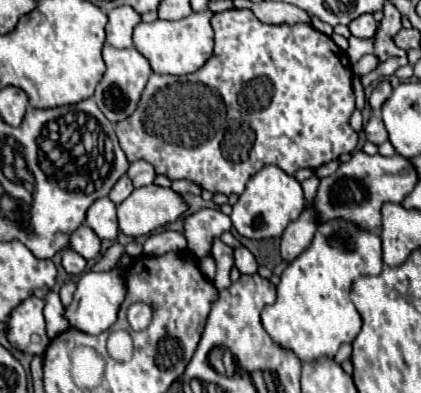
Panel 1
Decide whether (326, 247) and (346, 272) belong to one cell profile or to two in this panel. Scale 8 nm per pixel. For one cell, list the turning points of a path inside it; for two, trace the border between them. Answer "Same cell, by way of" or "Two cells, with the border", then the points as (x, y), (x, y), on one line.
Same cell, by way of (333, 262)

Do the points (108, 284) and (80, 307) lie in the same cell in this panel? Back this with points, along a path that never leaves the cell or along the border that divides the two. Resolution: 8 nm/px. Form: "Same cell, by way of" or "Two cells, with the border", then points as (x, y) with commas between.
Same cell, by way of (92, 292)

